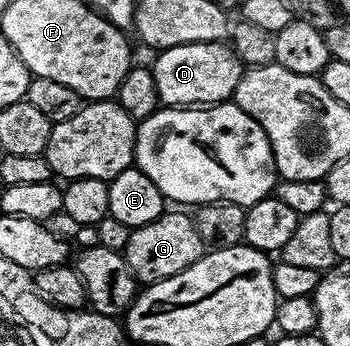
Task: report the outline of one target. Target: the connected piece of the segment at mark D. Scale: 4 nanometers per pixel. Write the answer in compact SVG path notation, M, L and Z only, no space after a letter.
M220 41L189 42L160 50L157 62L151 65L155 87L165 107L208 107L232 98L239 83L243 66L228 44Z

